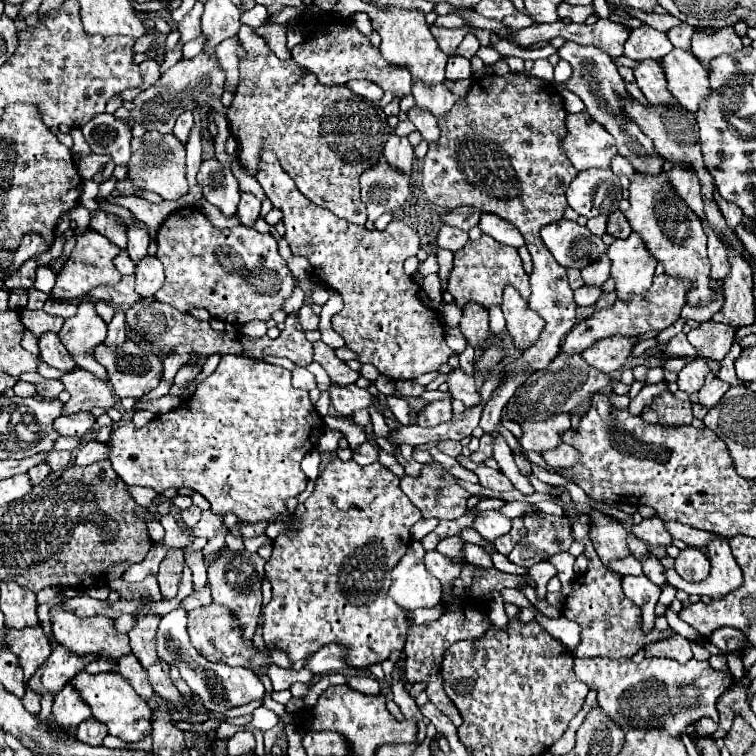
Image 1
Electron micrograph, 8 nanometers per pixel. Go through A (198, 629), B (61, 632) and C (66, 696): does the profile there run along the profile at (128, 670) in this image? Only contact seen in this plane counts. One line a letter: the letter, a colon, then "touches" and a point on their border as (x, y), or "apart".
A: apart
B: touches (118, 661)
C: apart

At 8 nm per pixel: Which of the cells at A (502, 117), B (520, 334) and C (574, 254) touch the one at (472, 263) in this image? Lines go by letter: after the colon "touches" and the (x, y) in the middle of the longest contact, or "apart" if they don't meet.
A: touches (529, 287)
B: touches (515, 289)
C: apart

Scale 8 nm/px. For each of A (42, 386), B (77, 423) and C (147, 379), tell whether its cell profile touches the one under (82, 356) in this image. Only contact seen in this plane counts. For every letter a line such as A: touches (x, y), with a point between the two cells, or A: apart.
A: apart
B: apart
C: touches (99, 362)

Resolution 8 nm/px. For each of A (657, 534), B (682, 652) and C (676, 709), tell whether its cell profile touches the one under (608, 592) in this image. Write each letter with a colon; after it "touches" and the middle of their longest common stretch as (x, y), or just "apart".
A: apart
B: touches (658, 639)
C: touches (602, 657)

